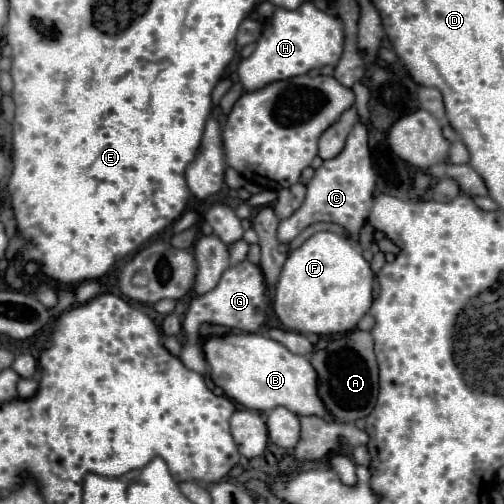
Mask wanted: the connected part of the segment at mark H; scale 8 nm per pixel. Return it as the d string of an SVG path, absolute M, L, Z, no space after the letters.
M304 2L296 10L276 8L272 20L264 30L264 40L258 40L258 46L252 52L252 56L240 62L238 82L232 86L230 92L224 94L220 102L224 114L230 112L230 104L238 100L238 94L242 90L262 88L262 84L270 84L270 80L286 80L290 76L306 74L312 68L336 66L336 62L342 56L342 44L344 44L344 24L338 16L318 10L312 2Z

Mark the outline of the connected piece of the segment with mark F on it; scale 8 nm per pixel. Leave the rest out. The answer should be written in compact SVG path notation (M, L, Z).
M316 232L312 238L308 238L298 250L294 250L288 256L280 280L276 284L274 312L278 320L292 332L300 332L300 334L350 332L356 328L358 320L370 310L372 286L374 286L374 274L370 270L370 264L364 260L362 252L356 246L352 246L346 238L334 232Z

